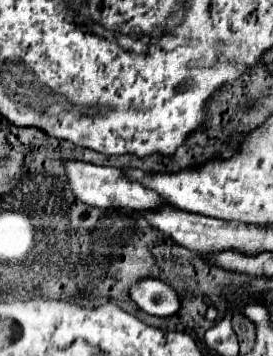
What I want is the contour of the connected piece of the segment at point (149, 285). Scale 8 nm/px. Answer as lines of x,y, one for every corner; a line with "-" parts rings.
145,278
143,282
135,282
129,290
131,300
151,316
173,316
181,308
179,294
165,282
157,278

